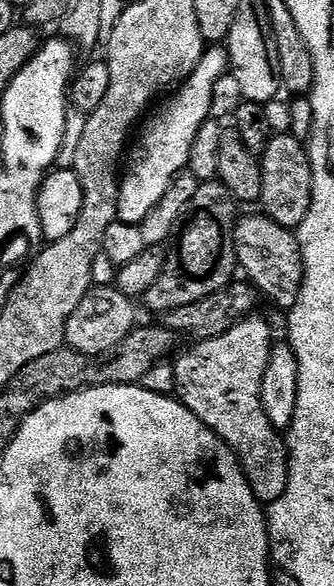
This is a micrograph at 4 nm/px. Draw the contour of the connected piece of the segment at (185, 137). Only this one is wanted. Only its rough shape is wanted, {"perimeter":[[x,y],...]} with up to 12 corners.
{"perimeter":[[210,47],[128,149],[119,220],[140,226],[186,171],[229,53]]}

